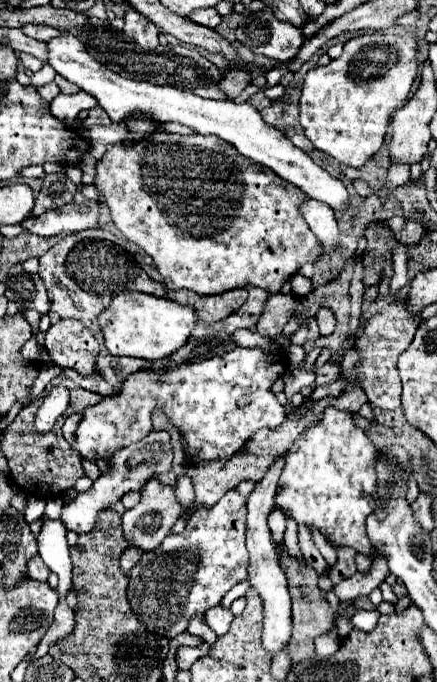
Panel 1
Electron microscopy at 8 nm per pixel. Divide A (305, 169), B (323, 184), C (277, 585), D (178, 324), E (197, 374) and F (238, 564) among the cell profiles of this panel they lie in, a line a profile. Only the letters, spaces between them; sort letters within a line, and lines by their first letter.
A B
C
D
E
F

